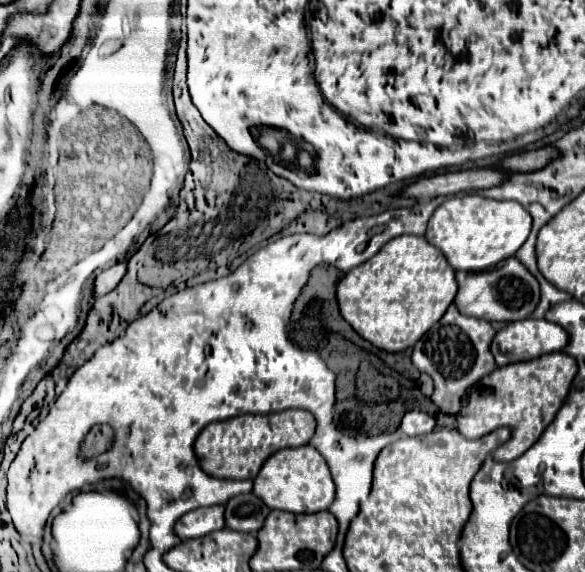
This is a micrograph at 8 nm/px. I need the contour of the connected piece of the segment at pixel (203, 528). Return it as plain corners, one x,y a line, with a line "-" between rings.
209,506
197,508
177,520
175,532
181,540
201,538
215,530
225,528
225,506

